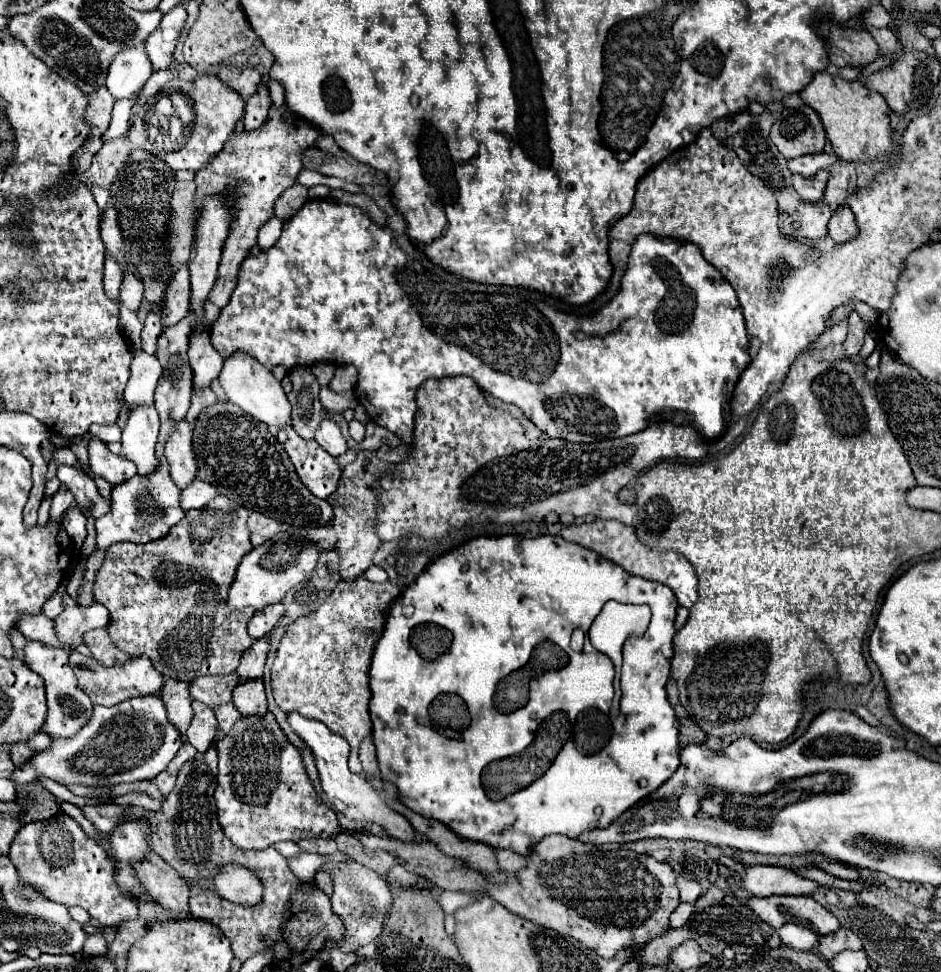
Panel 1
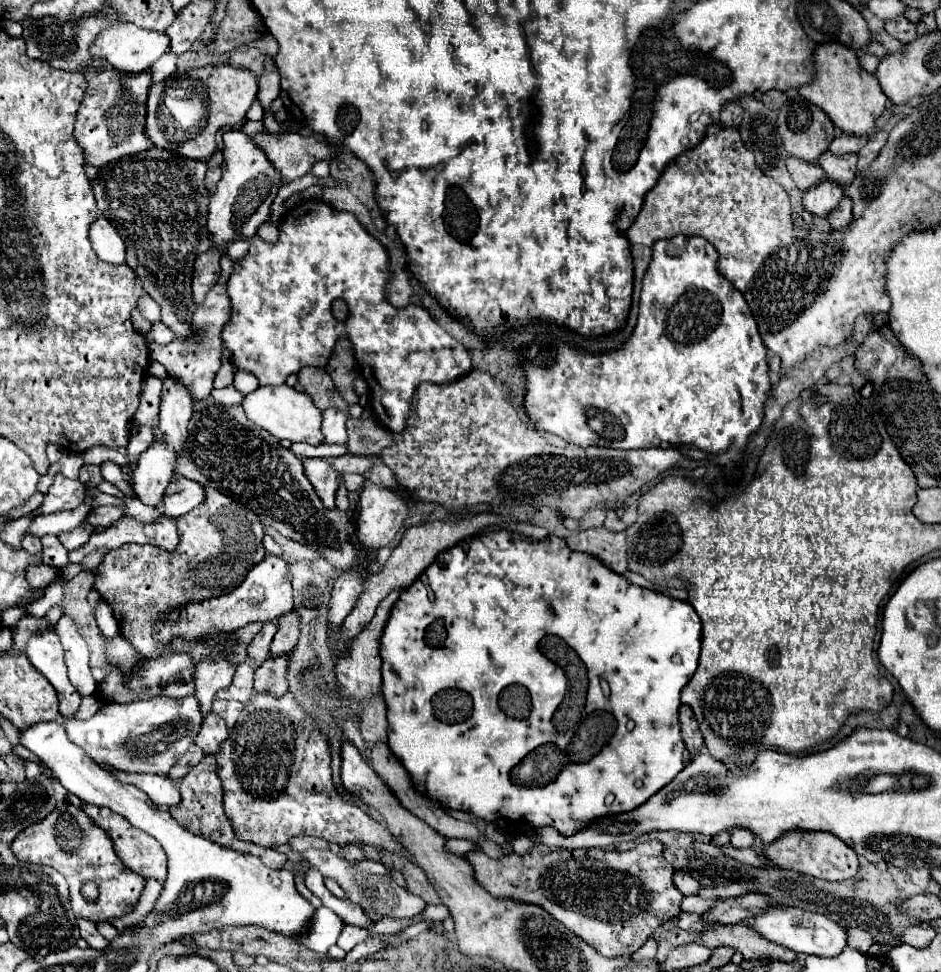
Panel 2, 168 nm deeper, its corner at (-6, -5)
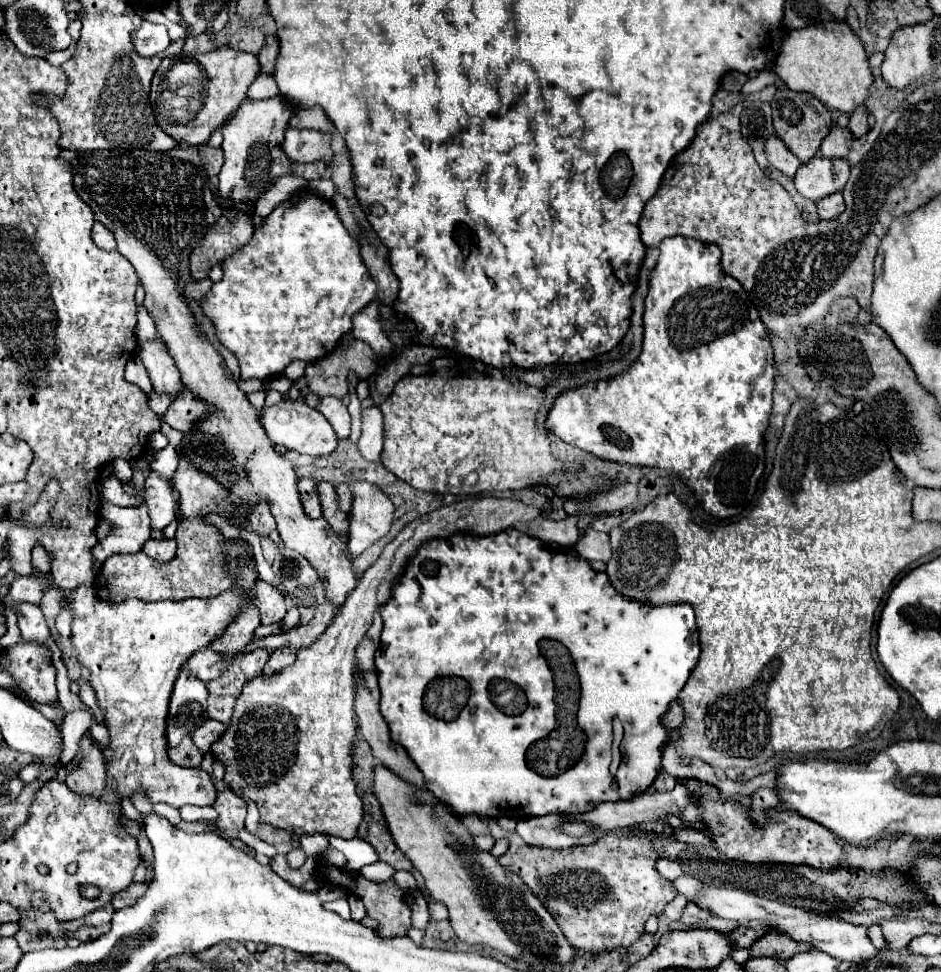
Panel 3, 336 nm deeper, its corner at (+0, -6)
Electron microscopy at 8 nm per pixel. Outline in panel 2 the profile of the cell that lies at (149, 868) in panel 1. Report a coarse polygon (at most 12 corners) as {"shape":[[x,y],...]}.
{"shape":[[81,804],[115,842],[119,858],[145,878],[165,880],[167,856],[121,814]]}

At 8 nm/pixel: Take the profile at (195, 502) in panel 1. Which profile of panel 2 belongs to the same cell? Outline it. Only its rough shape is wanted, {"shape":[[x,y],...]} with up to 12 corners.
{"shape":[[181,474],[165,490],[163,512],[179,518],[205,500],[205,490]]}

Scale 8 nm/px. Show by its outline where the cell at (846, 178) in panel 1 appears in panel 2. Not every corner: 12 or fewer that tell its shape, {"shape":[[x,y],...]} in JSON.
{"shape":[[857,154],[819,158],[827,178],[847,186],[857,174]]}

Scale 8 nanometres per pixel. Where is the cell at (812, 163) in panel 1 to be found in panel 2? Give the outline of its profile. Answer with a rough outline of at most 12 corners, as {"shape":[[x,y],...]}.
{"shape":[[841,134],[829,146],[835,154],[859,152],[865,138]]}

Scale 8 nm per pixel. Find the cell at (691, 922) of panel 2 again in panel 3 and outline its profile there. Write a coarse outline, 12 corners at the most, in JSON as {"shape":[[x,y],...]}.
{"shape":[[677,895],[667,907],[665,915],[679,921],[687,899]]}

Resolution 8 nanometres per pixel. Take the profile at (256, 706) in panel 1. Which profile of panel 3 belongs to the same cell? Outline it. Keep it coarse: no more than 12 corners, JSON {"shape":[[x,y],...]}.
{"shape":[[281,647],[273,651],[263,675],[283,671],[295,661],[297,649]]}

